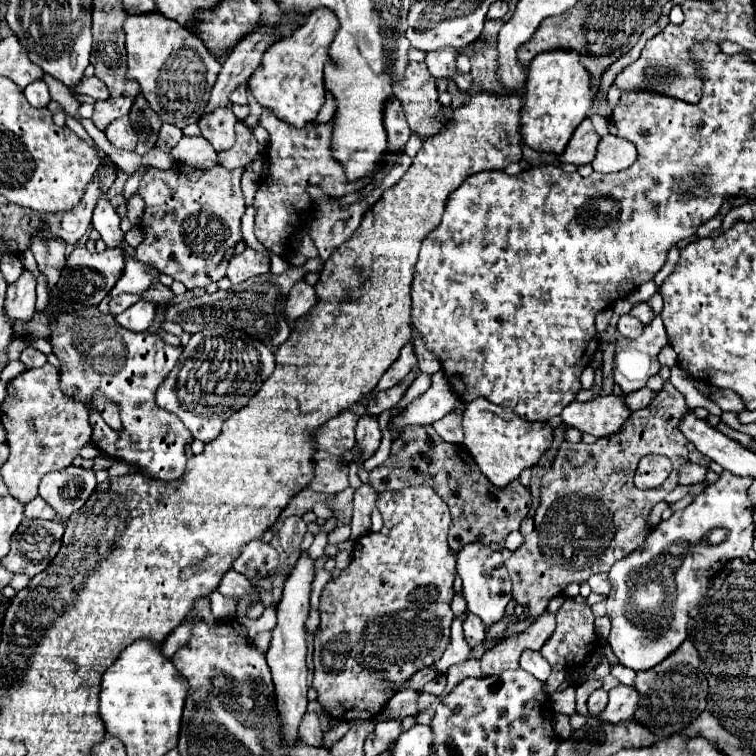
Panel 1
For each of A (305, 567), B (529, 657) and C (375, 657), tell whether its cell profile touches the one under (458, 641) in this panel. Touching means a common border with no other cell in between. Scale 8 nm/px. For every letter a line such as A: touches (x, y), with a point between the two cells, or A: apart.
A: apart
B: apart
C: touches (447, 642)

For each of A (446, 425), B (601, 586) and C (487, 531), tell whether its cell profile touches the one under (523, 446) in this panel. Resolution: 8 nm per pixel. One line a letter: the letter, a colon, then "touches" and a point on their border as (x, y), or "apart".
A: touches (462, 429)
B: apart
C: touches (484, 473)

